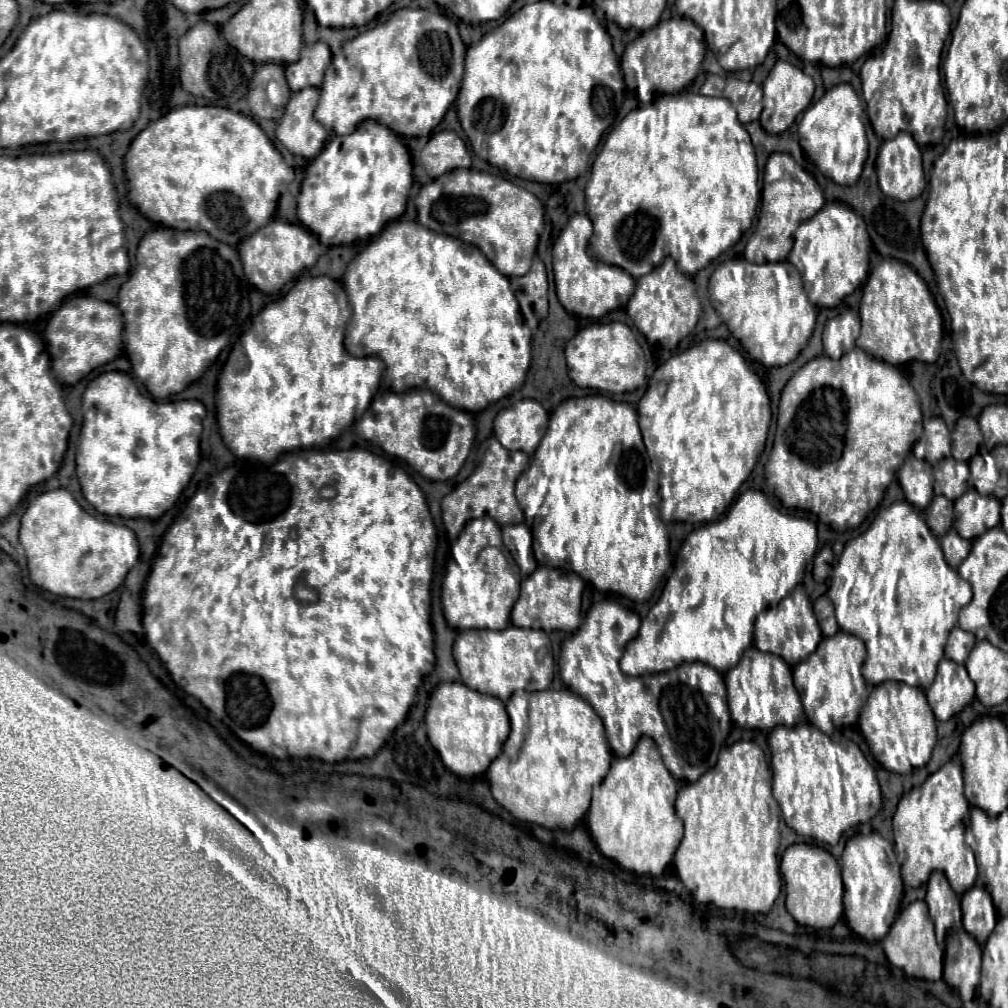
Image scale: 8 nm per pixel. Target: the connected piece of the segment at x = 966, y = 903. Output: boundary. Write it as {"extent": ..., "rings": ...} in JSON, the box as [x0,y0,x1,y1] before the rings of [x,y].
{"extent":[961,887,997,945],"rings":[[[971,887],[961,897],[961,909],[965,931],[973,935],[979,945],[985,945],[997,923],[997,911],[991,903],[991,895],[983,887]]]}

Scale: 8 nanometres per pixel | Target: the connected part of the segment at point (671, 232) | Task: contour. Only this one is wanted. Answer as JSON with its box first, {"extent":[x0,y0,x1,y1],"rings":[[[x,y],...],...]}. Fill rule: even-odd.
{"extent":[585,91,761,277],"rings":[[[688,91],[660,95],[651,103],[633,109],[607,135],[591,167],[585,195],[587,215],[593,224],[589,256],[621,267],[633,277],[643,277],[669,255],[675,259],[679,271],[695,275],[735,245],[751,227],[761,201],[755,149],[749,133],[737,119],[735,107],[727,99]]]}

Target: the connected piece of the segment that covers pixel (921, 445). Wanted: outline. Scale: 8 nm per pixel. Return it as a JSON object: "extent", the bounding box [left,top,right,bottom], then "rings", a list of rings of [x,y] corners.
{"extent":[909,417,951,465],"rings":[[[933,417],[925,423],[923,437],[915,443],[909,457],[911,455],[931,465],[951,455],[951,433],[941,417]]]}

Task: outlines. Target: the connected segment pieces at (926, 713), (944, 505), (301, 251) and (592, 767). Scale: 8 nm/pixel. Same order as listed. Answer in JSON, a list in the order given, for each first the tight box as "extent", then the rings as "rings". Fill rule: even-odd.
[{"extent":[859,681,937,775],"rings":[[[885,681],[871,691],[859,715],[859,727],[867,739],[873,757],[885,769],[901,775],[927,765],[937,743],[935,715],[925,699],[923,689],[899,681]]]},{"extent":[925,495,953,537],"rings":[[[943,495],[933,497],[931,505],[925,509],[925,521],[937,537],[947,533],[953,523],[953,501]]]},{"extent":[237,219,323,293],"rings":[[[279,219],[271,221],[267,227],[261,227],[249,239],[239,243],[237,251],[245,267],[247,281],[263,293],[277,293],[283,285],[293,281],[303,269],[311,269],[323,253],[319,237],[313,231],[309,231],[303,225],[293,225]]]},{"extent":[487,681,613,829],"rings":[[[552,681],[547,689],[527,692],[534,692],[531,685],[513,691],[511,699],[504,701],[511,719],[511,735],[503,745],[503,753],[487,769],[491,793],[511,815],[517,809],[515,817],[521,821],[547,829],[573,829],[585,817],[591,803],[591,789],[607,775],[613,759],[603,721],[573,691],[553,691]]]}]

